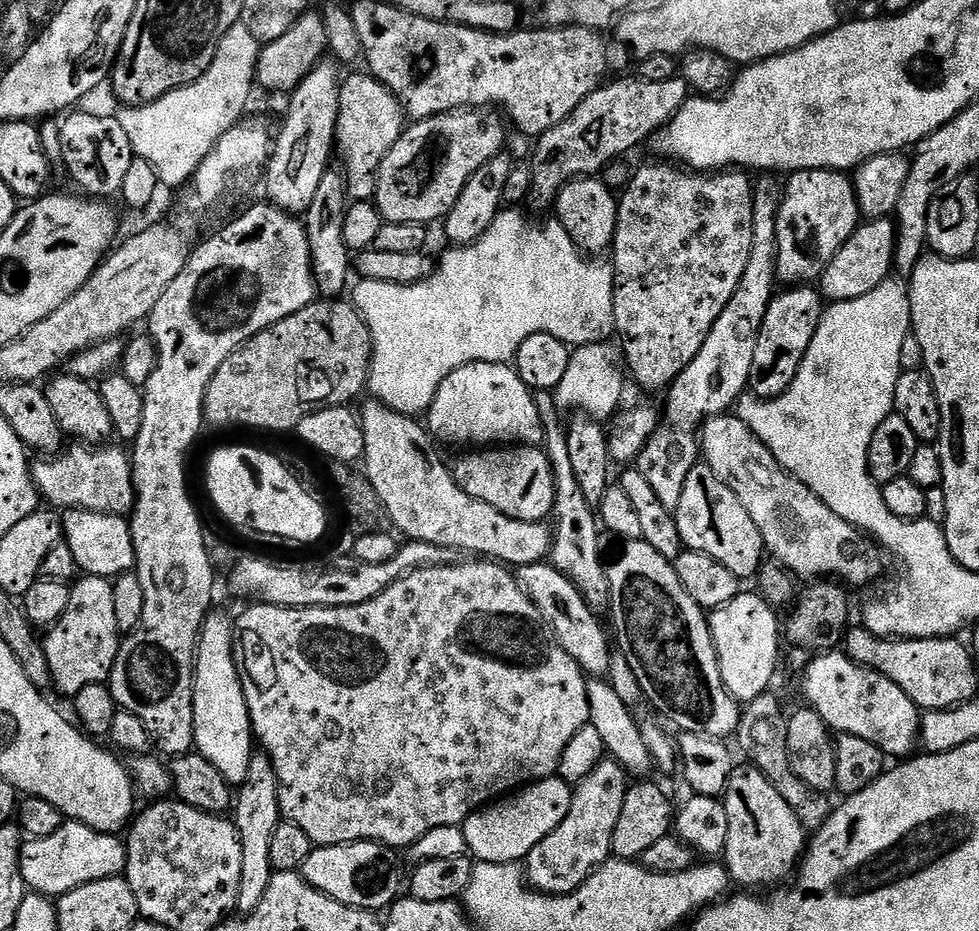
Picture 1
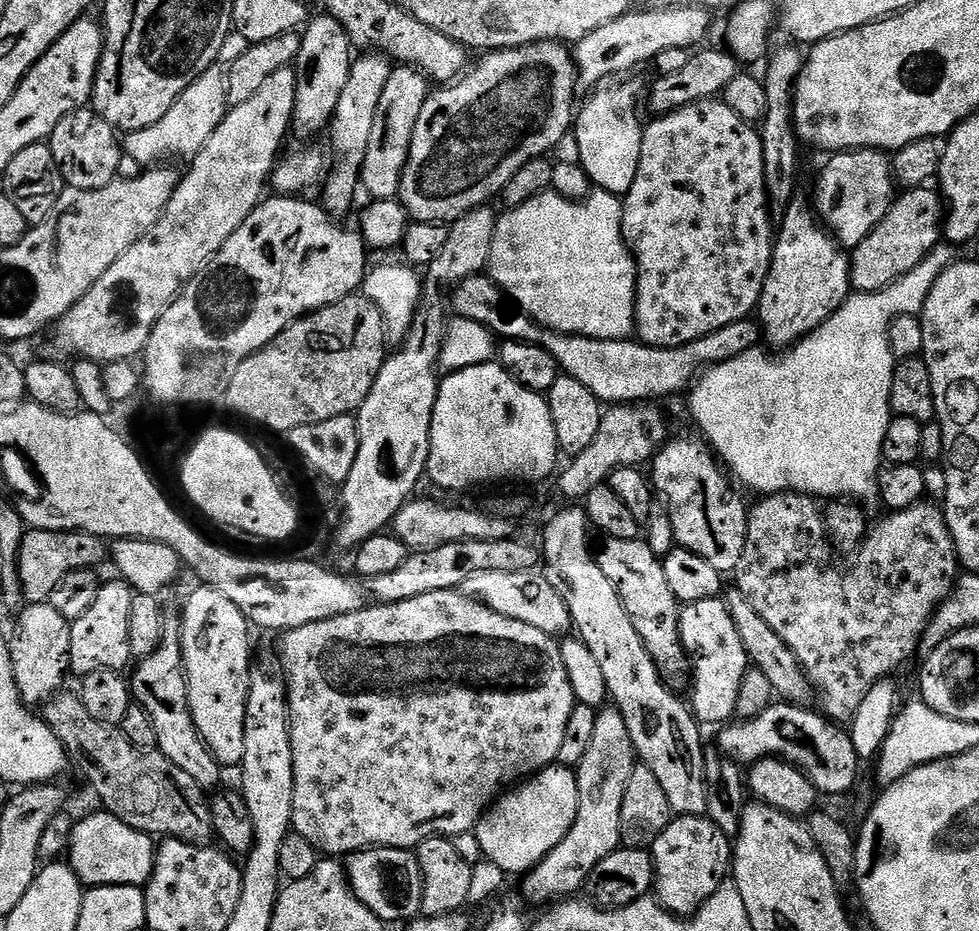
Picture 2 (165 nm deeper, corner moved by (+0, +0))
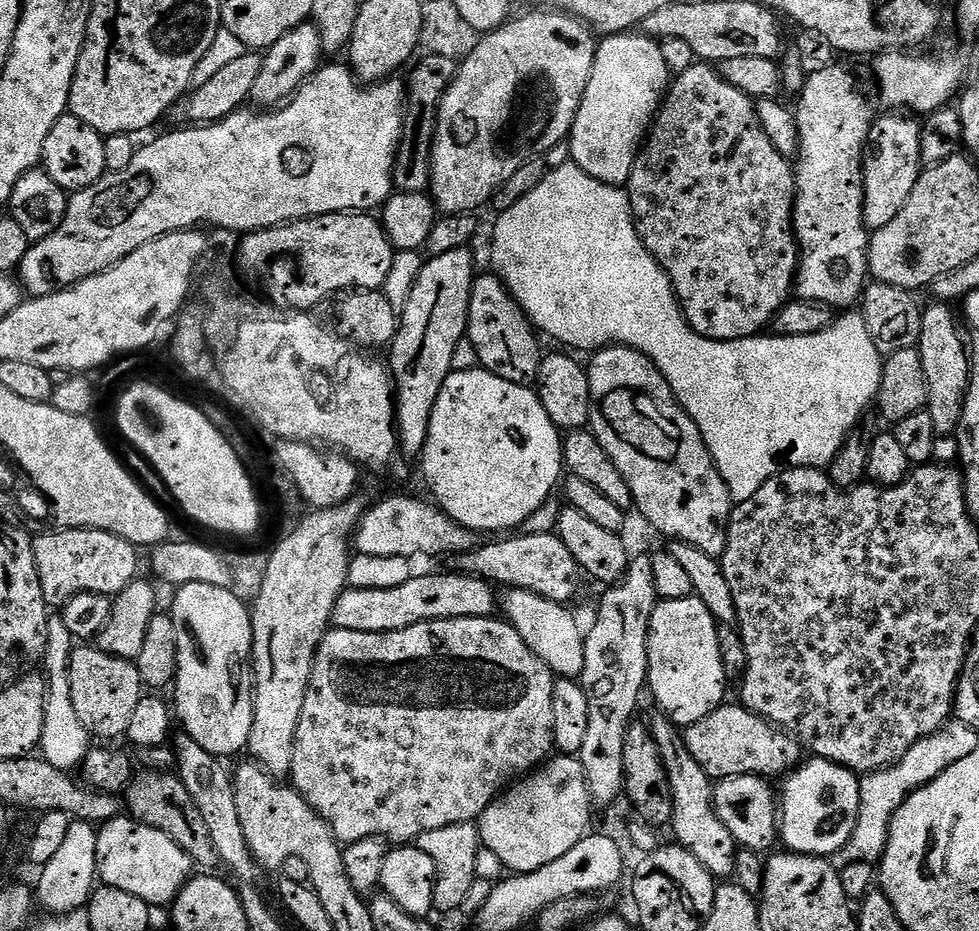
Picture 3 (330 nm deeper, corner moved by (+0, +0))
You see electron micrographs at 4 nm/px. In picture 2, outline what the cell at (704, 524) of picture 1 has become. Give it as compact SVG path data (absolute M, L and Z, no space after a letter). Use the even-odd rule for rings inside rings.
M700 438L697 440L669 439L664 447L652 457L651 468L651 483L659 495L660 492L664 495L661 497L663 503L668 506L677 545L698 554L698 558L706 558L706 562L710 562L710 566L714 566L714 570L722 574L735 573L738 562L742 558L742 550L746 546L749 509L746 504L744 508L739 494L732 489L733 481L726 475L721 461L714 455L711 447Z

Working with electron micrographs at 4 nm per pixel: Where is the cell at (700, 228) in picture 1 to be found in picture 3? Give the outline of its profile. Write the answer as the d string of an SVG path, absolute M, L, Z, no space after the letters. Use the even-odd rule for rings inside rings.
M698 62L690 66L686 74L675 77L636 156L634 170L628 179L626 191L640 240L670 278L673 288L676 289L680 308L694 331L711 340L741 340L747 336L761 335L771 325L777 312L793 295L800 262L796 229L792 226L792 211L796 205L796 173L789 157L778 154L774 142L770 142L770 138L766 138L766 134L760 129L760 119L756 113L753 97L742 94L742 90L730 86L730 82L723 80L719 71L708 62Z

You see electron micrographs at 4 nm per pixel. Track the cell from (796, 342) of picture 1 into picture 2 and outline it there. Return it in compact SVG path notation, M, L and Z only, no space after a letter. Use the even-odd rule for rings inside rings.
M803 198L793 200L779 221L772 245L772 265L760 295L758 323L763 339L769 340L776 350L791 348L830 319L852 291L849 253L837 244L809 201L807 204Z

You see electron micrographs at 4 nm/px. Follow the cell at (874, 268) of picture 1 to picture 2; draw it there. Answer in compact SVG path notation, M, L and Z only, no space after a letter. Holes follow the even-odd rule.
M925 186L922 188L910 188L903 194L897 195L892 201L892 209L874 226L874 230L857 248L851 249L850 263L852 265L852 287L857 292L881 292L886 286L890 286L898 278L910 274L914 266L926 258L930 250L934 250L936 245L942 240L942 197L935 187Z

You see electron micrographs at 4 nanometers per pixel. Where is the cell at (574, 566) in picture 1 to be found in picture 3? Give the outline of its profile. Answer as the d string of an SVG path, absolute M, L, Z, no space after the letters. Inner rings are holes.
M667 718L659 719L651 721L650 727L652 737L658 742L660 757L664 759L674 794L674 814L670 831L676 835L673 836L675 843L679 844L681 848L685 848L690 854L694 854L694 858L698 858L698 862L702 862L702 866L706 866L706 870L712 877L735 877L738 845L730 834L730 830L726 830L722 818L718 818L716 807L712 805L713 781L709 780L706 770L702 770L702 766L698 766L698 762L694 762L694 758L690 756L690 750L686 750L686 742L681 729Z

